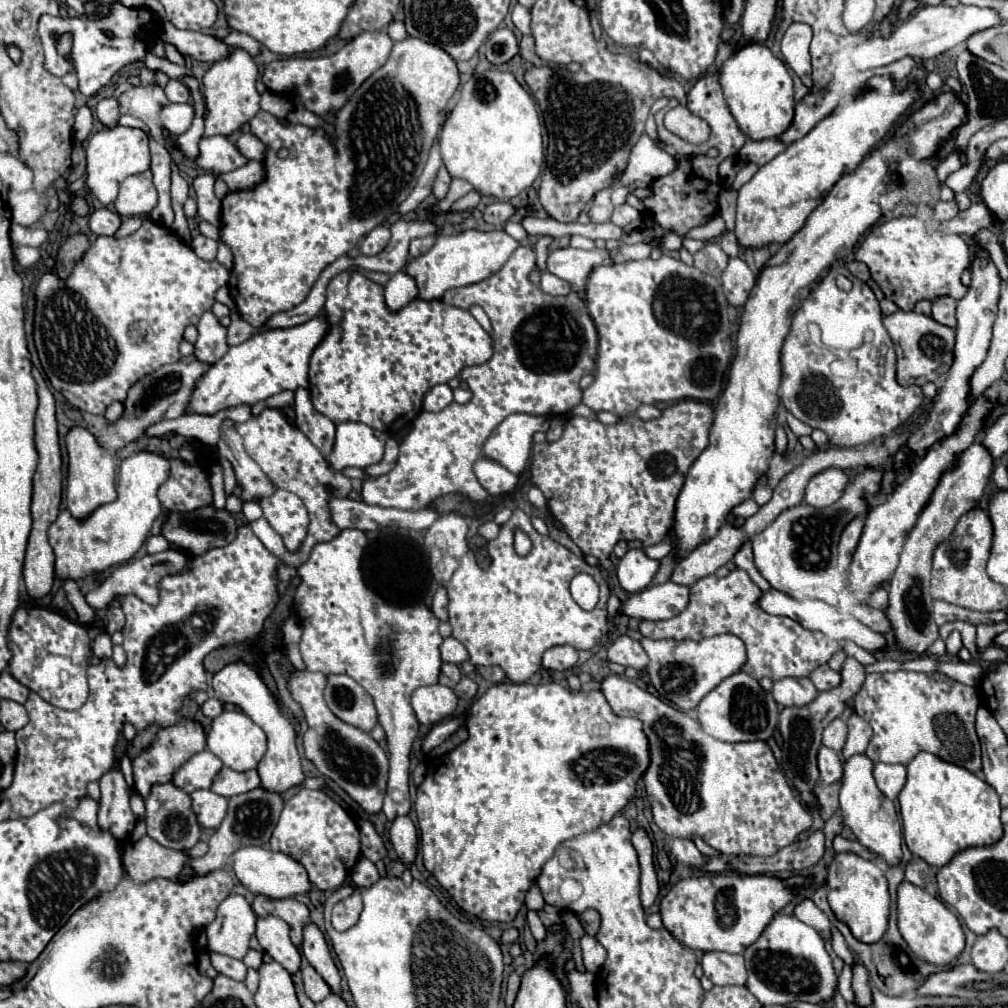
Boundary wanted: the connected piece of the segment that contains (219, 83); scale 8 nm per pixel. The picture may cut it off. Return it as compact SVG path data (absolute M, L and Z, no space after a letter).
M234 47L228 59L214 63L206 71L202 79L202 93L208 109L204 137L214 137L214 135L228 137L260 111L260 95L256 93L256 79L258 79L258 67L252 61L250 53L246 53L240 47Z

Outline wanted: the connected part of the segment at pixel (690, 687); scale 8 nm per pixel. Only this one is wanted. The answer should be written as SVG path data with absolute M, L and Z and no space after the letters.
M714 635L700 641L652 641L642 639L640 645L650 657L648 663L648 675L654 689L674 705L678 705L684 711L694 709L704 695L708 695L722 679L728 675L740 671L740 667L746 661L746 649L744 643L736 635Z

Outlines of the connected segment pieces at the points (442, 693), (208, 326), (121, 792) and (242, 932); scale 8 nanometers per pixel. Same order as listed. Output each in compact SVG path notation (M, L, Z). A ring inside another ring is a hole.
M440 683L418 687L412 693L412 707L422 725L436 725L448 719L458 705L458 697L450 687Z
M206 311L198 321L198 341L194 343L194 355L200 361L214 363L226 355L226 329L218 323L212 311Z
M114 767L110 773L104 773L98 783L102 791L98 825L122 841L132 833L136 821L130 811L130 797L124 775L118 767Z
M232 893L218 905L216 919L206 925L208 945L216 945L216 953L242 959L250 949L248 941L254 935L254 925L256 915L250 903L242 895Z

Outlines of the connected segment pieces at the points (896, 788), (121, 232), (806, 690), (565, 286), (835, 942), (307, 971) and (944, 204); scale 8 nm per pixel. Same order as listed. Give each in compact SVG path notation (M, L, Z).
M876 763L874 765L874 779L878 789L888 795L890 799L896 799L906 783L906 767L904 765L886 765Z
M140 217L124 219L124 221L122 221L122 227L120 227L120 229L118 229L118 233L116 233L116 237L126 237L126 235L130 235L130 233L138 231L138 229L140 229L140 225L142 225L142 221L144 221L144 219L140 219Z
M788 677L774 683L772 695L776 703L780 703L782 707L802 707L802 705L810 705L810 701L818 697L818 691L808 677L802 677L802 679Z
M542 273L540 277L540 285L538 285L544 293L550 293L552 297L562 297L562 295L568 295L572 289L570 289L570 283L552 275L552 273Z
M832 927L832 929L830 929L830 935L832 935L832 949L834 949L834 953L836 953L838 957L842 957L846 965L848 965L848 963L854 963L854 955L852 955L852 951L848 949L848 945L846 945L842 933Z
M306 965L306 967L302 969L302 981L304 981L304 991L306 991L306 995L308 995L314 1003L322 1001L324 997L328 997L328 995L332 993L330 987L326 985L326 981L316 973L316 969L314 969L312 965Z
M938 201L934 207L934 219L938 221L948 221L958 213L956 201Z

